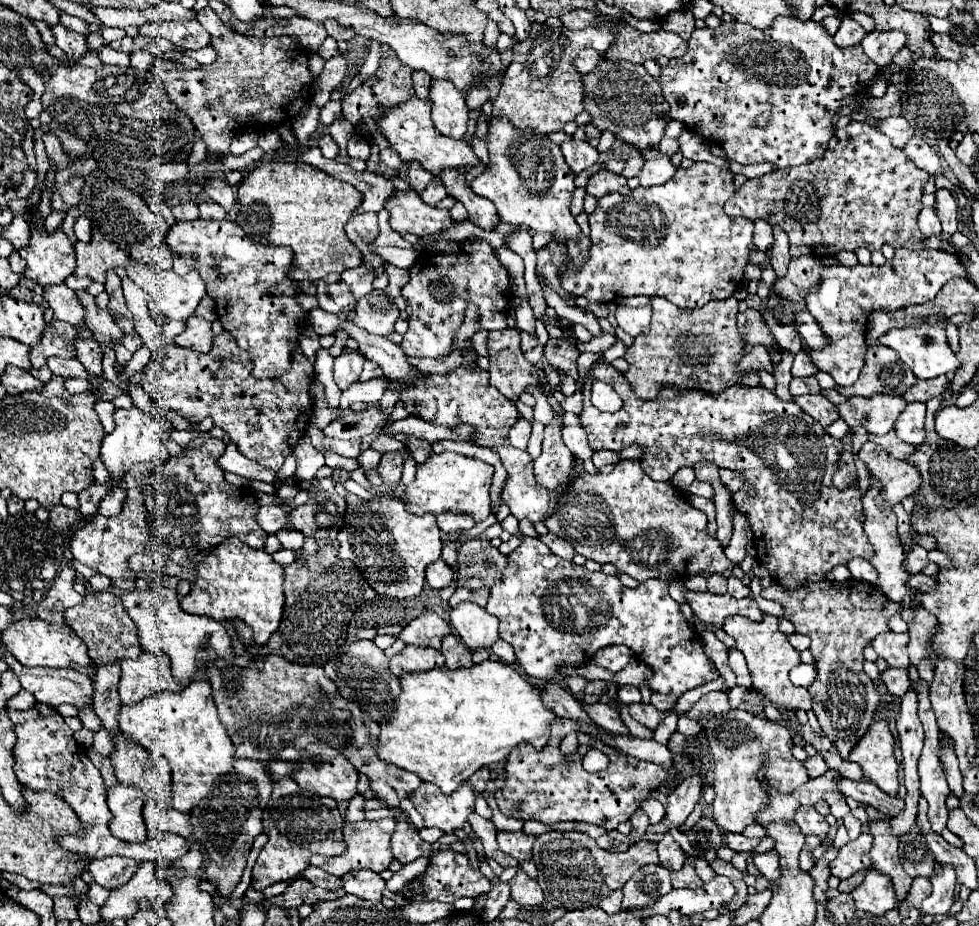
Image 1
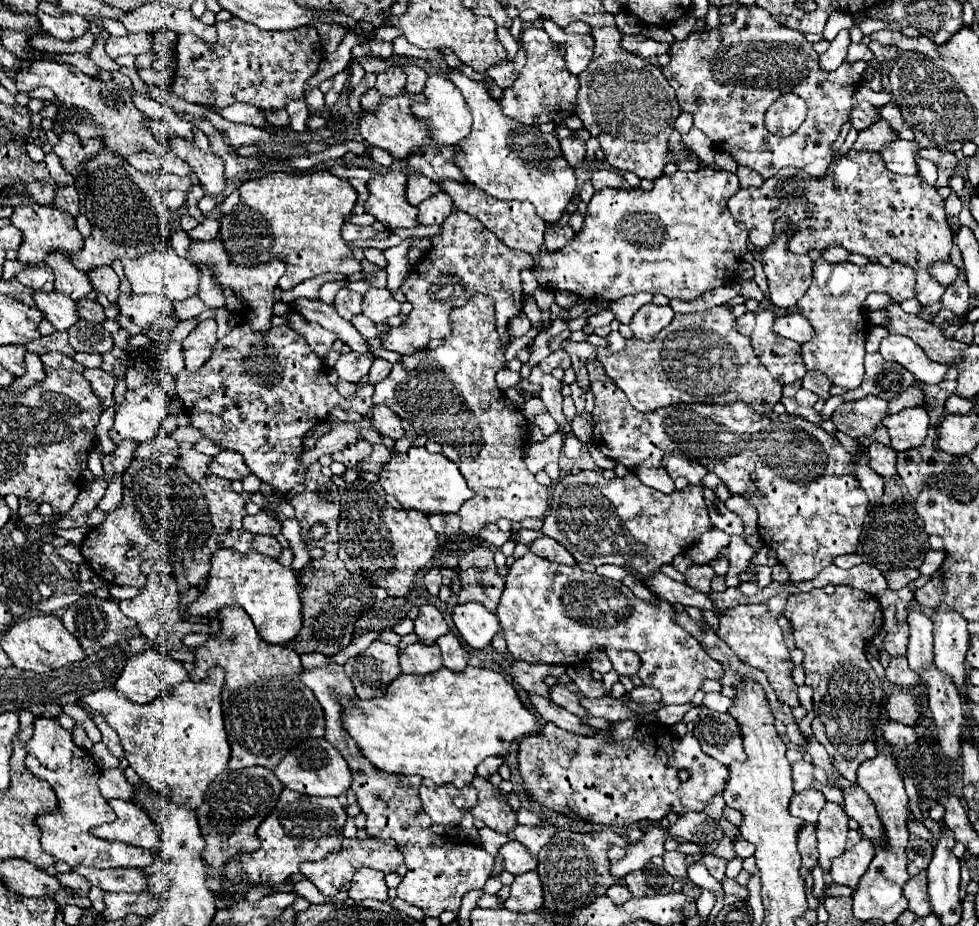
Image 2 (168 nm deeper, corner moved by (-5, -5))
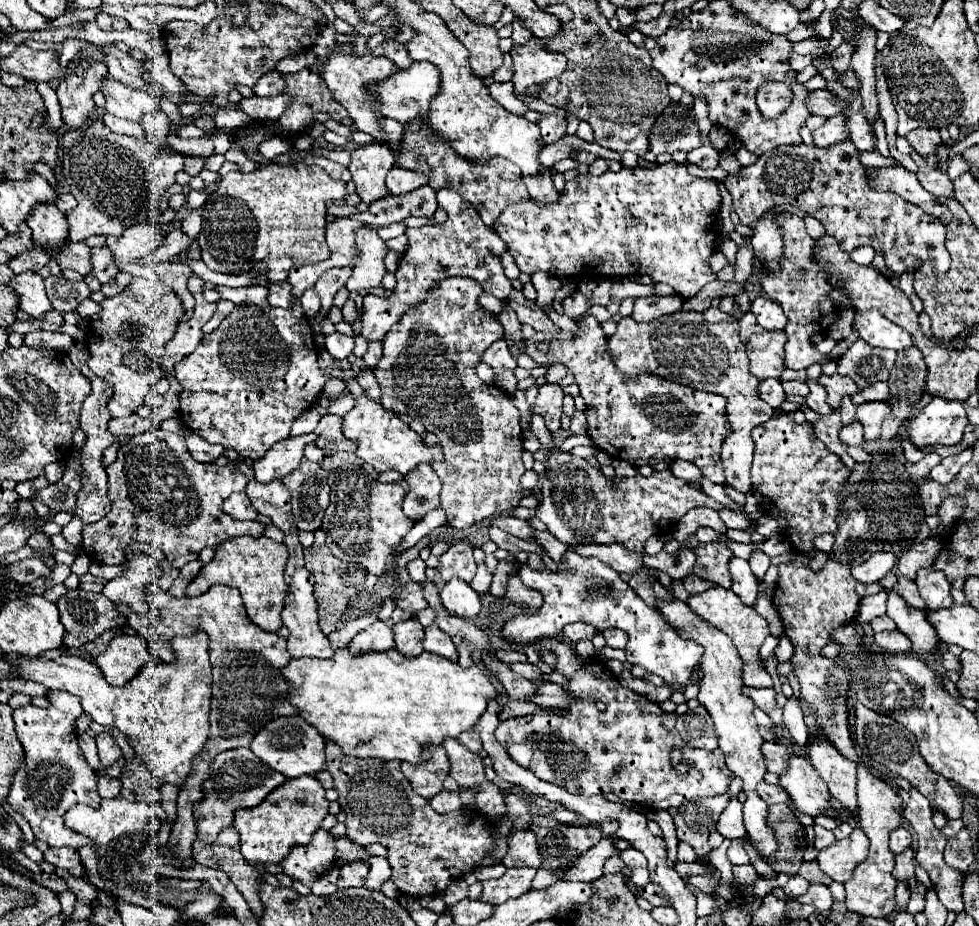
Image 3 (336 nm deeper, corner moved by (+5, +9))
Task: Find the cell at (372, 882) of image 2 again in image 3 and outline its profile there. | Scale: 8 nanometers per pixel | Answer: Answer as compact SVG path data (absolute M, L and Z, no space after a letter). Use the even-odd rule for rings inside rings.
M351 862L351 864L345 864L345 866L341 866L337 888L363 886L367 874L369 874L369 864L367 862Z

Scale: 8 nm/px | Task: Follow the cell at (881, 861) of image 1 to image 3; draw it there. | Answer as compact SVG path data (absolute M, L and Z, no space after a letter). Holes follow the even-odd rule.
M815 738L809 760L815 766L815 770L821 774L821 778L827 782L831 796L851 812L857 810L857 798L855 798L855 768L857 762L849 762L837 754L837 750L823 738Z

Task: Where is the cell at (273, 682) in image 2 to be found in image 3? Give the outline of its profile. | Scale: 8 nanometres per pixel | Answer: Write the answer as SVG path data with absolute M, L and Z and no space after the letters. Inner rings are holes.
M151 584L145 590L145 596L149 602L147 614L135 614L125 604L117 604L117 608L123 614L127 614L129 626L151 642L149 650L159 660L163 662L175 660L171 640L177 636L191 636L203 630L207 632L211 640L209 654L213 658L213 682L215 682L213 700L211 700L211 716L209 716L211 736L209 736L209 742L205 744L205 752L197 756L197 762L193 762L193 774L187 778L185 786L179 792L177 820L171 828L169 842L165 844L165 850L171 852L167 860L171 862L171 866L181 868L181 862L191 858L191 846L197 838L191 806L201 796L201 782L207 778L213 758L231 748L241 748L241 746L249 748L255 734L269 720L279 718L279 716L297 716L299 710L287 700L291 684L283 678L283 668L291 660L287 652L287 640L277 636L275 632L265 632L253 622L249 622L237 588L211 586L209 592L197 598L177 600L171 594L163 592L159 584Z

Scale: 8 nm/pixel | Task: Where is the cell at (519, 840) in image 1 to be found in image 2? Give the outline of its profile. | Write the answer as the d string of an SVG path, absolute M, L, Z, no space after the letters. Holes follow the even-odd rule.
M475 776L475 780L471 780L471 784L479 792L477 804L475 804L475 808L471 808L471 814L475 818L481 818L489 828L503 832L503 834L517 826L515 812L511 810L503 792L497 786L493 786L489 780L485 780L481 776Z

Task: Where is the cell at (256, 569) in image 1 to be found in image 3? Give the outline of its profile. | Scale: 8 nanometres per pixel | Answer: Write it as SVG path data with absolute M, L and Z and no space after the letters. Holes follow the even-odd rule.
M239 536L231 538L215 550L215 556L209 564L205 564L195 580L187 586L185 596L199 596L205 594L213 584L223 584L223 586L233 586L241 592L247 616L251 618L253 624L267 632L277 632L283 626L281 620L281 610L285 606L285 592L287 584L283 578L283 568L285 568L285 558L287 558L287 548L279 542L273 542L265 536L253 538L253 536Z

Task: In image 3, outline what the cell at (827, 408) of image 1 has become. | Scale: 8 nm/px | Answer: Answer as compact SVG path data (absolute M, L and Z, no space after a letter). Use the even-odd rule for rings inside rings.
M767 378L763 380L761 384L761 398L773 406L773 408L779 408L779 404L785 402L785 390L781 386L781 382L777 378Z

